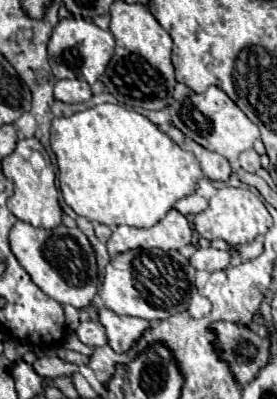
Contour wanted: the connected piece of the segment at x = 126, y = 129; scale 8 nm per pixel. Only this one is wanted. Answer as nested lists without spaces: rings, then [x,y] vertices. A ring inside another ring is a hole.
[[[112,103],[70,117],[54,117],[50,145],[58,159],[58,181],[66,205],[88,221],[104,223],[110,229],[118,225],[152,227],[178,199],[194,191],[205,196],[210,205],[218,189],[233,187],[228,184],[230,177],[226,181],[208,179],[196,157],[180,149],[144,115]]]

